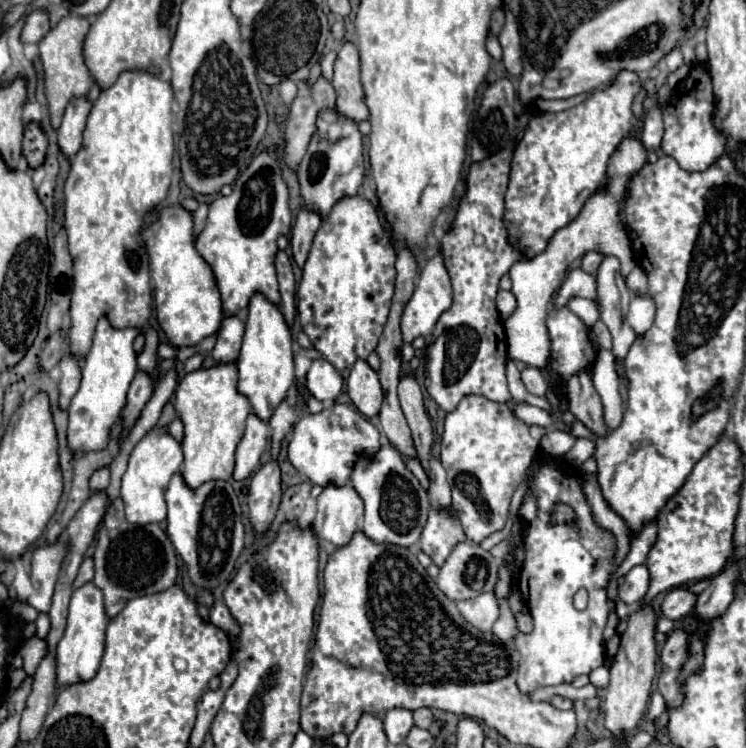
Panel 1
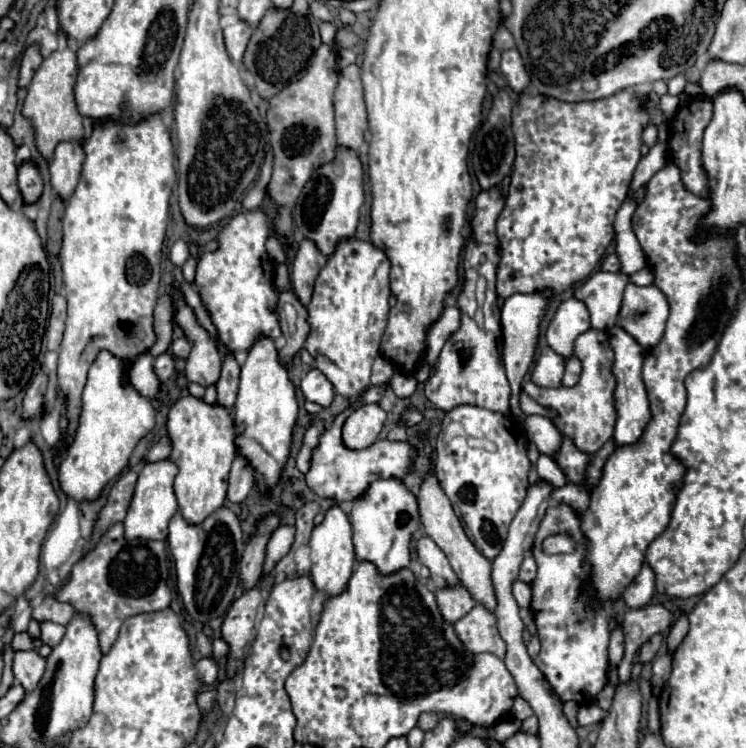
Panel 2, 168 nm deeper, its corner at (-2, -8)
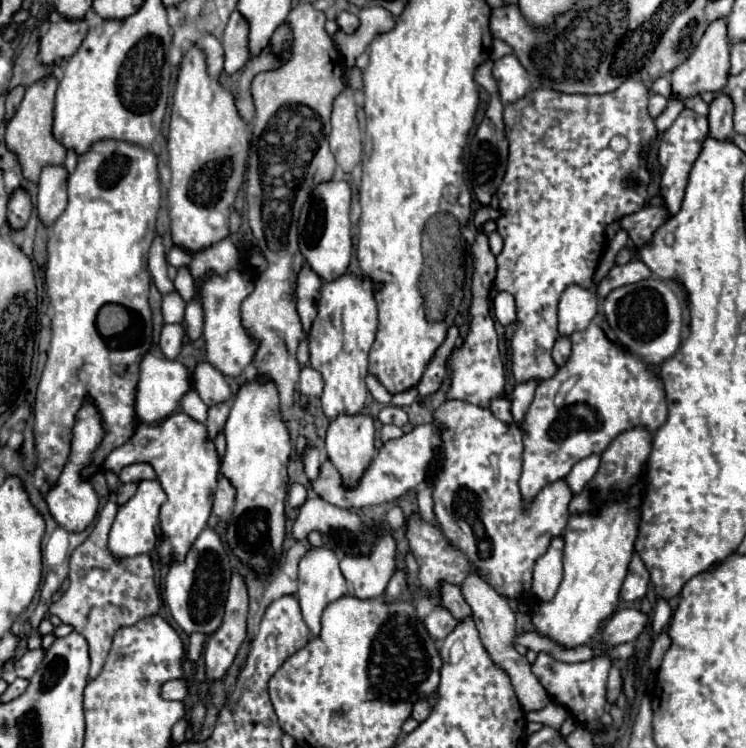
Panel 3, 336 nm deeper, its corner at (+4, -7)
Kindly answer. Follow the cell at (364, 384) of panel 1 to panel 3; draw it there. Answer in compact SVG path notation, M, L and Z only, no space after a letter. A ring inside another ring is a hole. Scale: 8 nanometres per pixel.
M341 415L337 417L329 429L327 429L327 439L325 439L325 449L327 449L327 457L329 461L335 465L335 469L341 475L341 485L345 489L351 489L353 485L357 485L357 481L361 479L361 473L365 473L365 469L371 465L373 457L375 457L375 427L373 427L373 419L369 415Z

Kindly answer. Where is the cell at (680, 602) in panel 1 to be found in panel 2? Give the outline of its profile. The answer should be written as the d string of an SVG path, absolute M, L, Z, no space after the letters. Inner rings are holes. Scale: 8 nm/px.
M651 604L645 608L629 609L623 616L623 632L625 632L625 656L619 664L621 682L629 680L635 652L645 644L653 634L669 630L673 624L673 614L661 606Z

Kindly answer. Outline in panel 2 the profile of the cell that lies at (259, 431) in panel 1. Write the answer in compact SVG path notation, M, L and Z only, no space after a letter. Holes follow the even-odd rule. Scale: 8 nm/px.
M239 454L231 466L227 498L231 502L243 502L255 484L257 484L257 474L253 466L247 462L247 458Z

